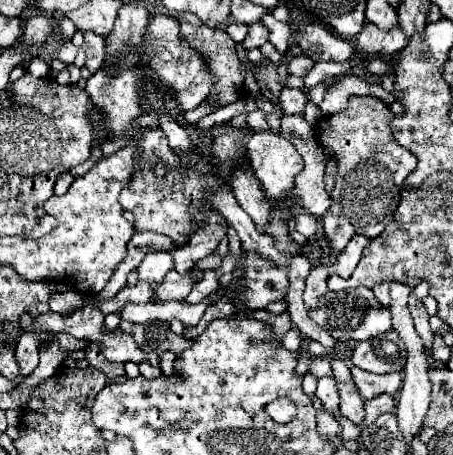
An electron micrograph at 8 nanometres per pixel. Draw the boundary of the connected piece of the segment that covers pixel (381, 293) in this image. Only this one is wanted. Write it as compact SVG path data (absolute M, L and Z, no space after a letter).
M378 283L378 285L372 287L372 291L374 291L374 297L380 301L380 305L382 305L382 307L388 307L388 303L390 303L388 283Z

